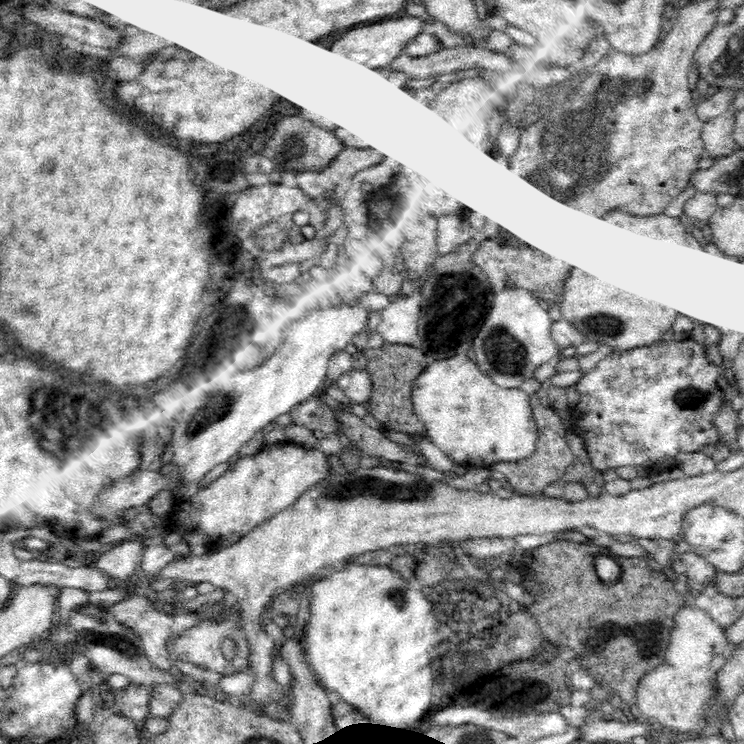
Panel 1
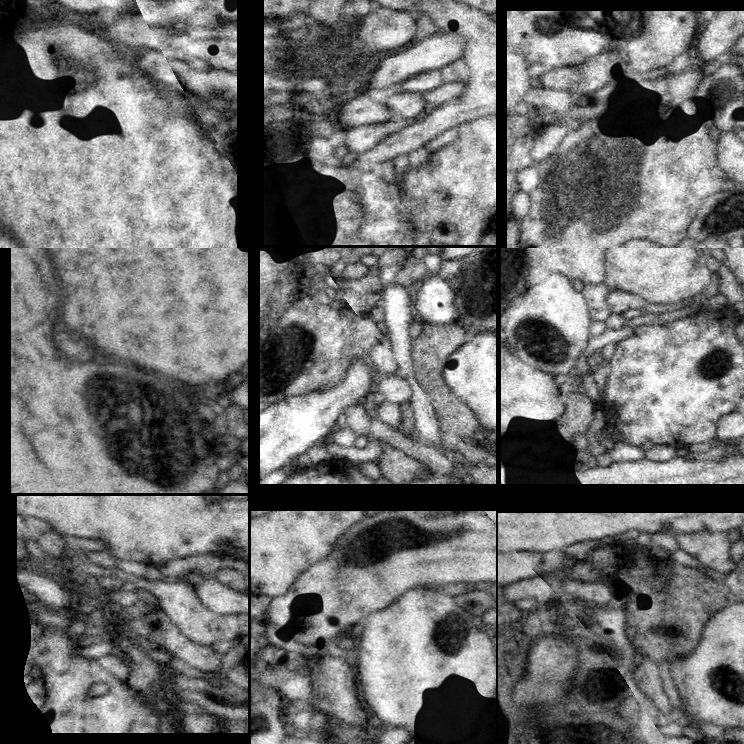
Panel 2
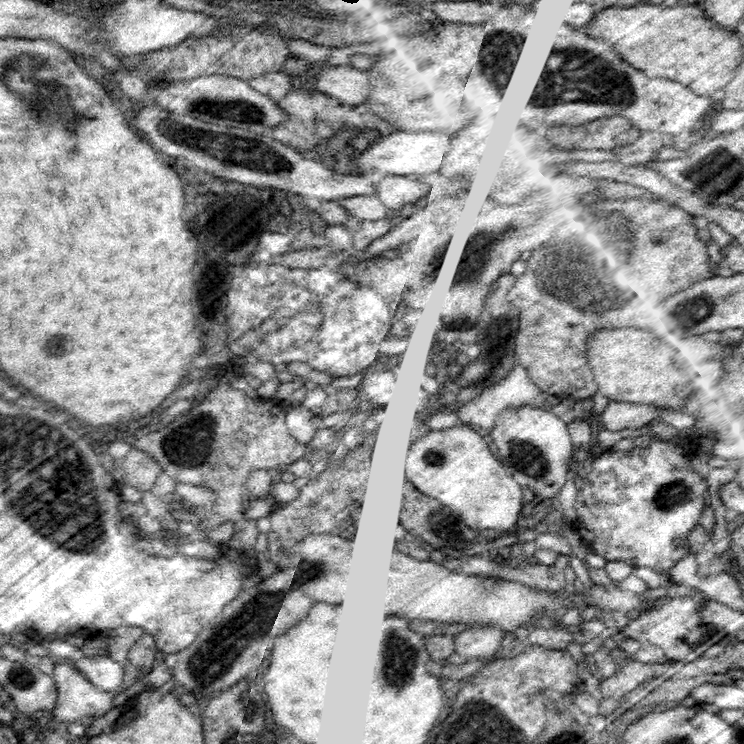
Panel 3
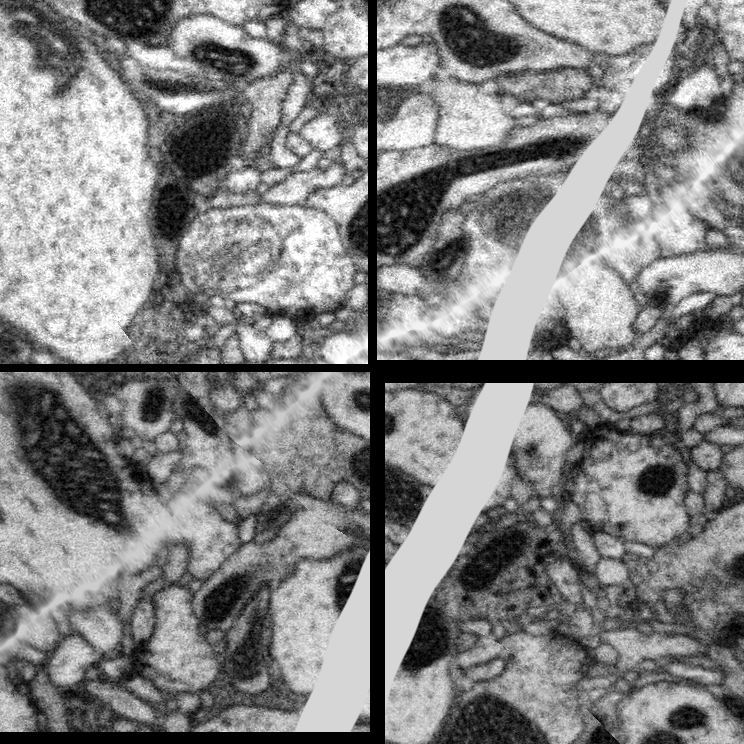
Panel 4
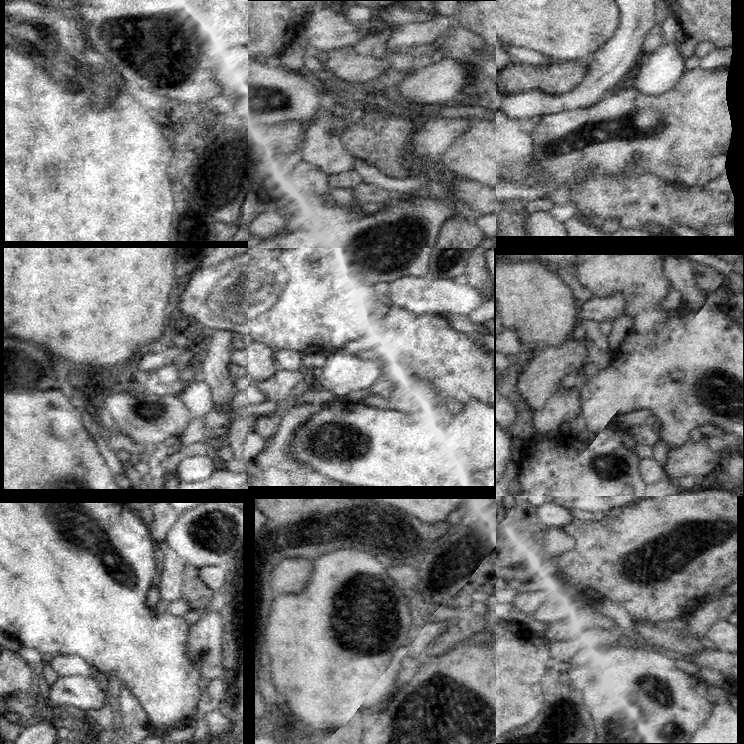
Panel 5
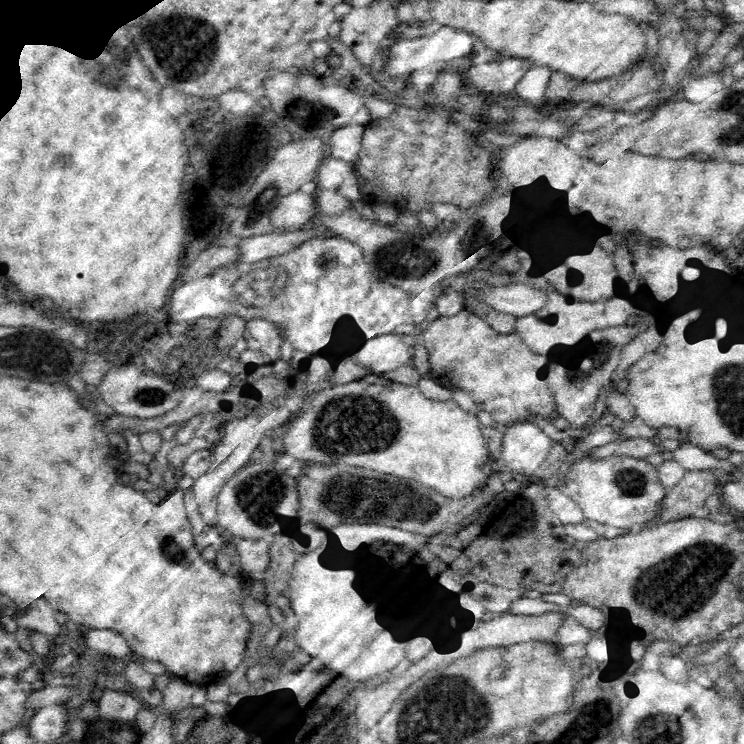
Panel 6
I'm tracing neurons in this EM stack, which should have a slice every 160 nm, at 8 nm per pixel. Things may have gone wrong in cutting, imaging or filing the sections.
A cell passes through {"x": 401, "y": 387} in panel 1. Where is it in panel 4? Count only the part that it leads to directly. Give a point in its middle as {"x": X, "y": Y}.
{"x": 299, "y": 450}

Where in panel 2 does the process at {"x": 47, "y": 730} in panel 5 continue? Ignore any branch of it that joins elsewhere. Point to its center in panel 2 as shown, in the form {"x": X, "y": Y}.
{"x": 180, "y": 600}

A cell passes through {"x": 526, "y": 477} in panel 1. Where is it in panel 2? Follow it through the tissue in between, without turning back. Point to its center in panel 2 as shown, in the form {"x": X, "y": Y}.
{"x": 579, "y": 411}

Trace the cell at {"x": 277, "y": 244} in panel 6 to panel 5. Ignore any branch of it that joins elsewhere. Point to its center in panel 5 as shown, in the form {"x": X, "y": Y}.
{"x": 292, "y": 245}

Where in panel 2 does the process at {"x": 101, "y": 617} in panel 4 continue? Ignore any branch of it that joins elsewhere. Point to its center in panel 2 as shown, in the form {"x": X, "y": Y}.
{"x": 222, "y": 601}

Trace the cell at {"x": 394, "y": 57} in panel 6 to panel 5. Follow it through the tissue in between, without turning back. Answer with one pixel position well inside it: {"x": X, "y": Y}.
{"x": 405, "y": 35}

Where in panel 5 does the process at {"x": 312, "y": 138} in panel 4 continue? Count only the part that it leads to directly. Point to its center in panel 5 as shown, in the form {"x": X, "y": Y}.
{"x": 323, "y": 147}

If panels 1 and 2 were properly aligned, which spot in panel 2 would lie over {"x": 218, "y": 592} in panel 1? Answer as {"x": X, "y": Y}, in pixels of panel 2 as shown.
{"x": 268, "y": 639}

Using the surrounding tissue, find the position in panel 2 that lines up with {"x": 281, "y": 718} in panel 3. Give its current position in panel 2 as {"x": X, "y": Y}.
{"x": 383, "y": 694}

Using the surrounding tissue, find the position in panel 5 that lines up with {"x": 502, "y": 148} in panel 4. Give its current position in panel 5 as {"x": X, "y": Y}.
{"x": 495, "y": 174}

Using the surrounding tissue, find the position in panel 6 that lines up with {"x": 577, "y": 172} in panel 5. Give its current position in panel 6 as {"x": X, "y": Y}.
{"x": 636, "y": 179}

